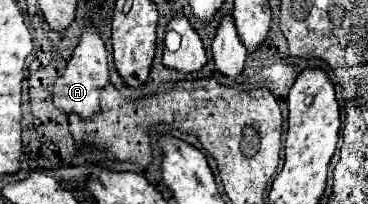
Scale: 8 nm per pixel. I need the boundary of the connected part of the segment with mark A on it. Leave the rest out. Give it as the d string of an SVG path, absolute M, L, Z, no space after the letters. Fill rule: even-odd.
M84 28L78 46L74 48L72 58L66 64L66 72L54 82L54 106L70 116L76 114L80 118L92 118L100 112L98 92L108 84L108 62L106 62L106 48L96 28Z

